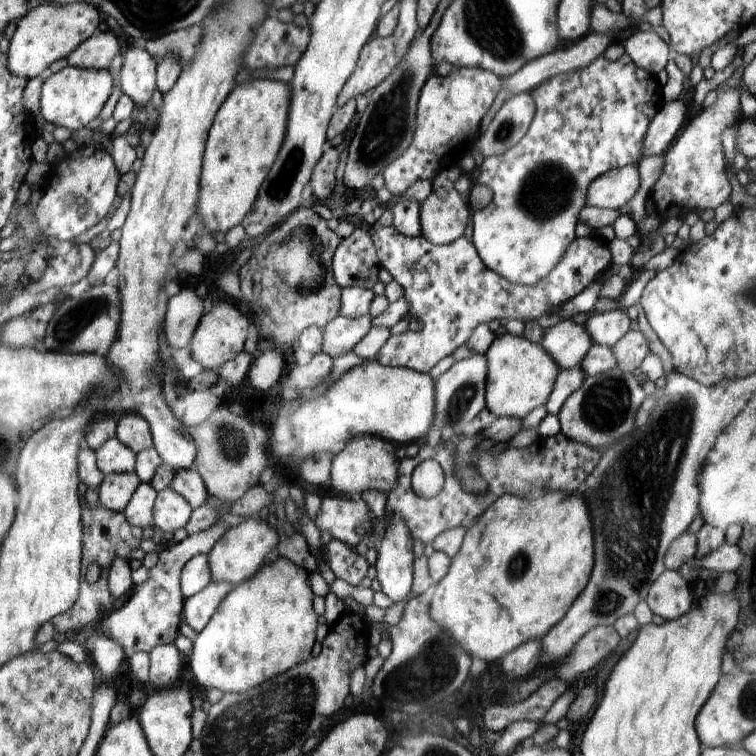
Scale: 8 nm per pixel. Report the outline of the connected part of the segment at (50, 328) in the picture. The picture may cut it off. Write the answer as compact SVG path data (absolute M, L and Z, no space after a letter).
M100 282L91 286L80 297L62 297L60 307L55 308L47 322L44 339L47 350L72 354L106 354L120 334L118 320L122 318L122 306L118 292L118 286Z

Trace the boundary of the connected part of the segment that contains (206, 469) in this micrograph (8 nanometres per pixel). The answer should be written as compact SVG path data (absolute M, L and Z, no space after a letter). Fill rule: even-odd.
M218 408L200 426L186 428L195 439L197 473L203 478L210 496L224 503L233 503L258 484L258 476L269 463L266 454L268 436L260 424L256 434L256 426L244 416L232 414L228 408Z

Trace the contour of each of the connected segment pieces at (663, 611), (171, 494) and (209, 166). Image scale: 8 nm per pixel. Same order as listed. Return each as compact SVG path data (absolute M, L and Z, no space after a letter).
M667 570L654 582L646 599L650 610L665 621L684 616L694 605L688 581L678 571Z
M172 489L157 492L153 506L153 524L164 532L174 532L185 528L194 508L181 494Z
M249 79L232 90L231 96L223 102L222 108L216 113L214 124L210 128L210 136L207 138L202 189L199 190L199 211L209 231L226 234L236 224L240 224L244 215L252 210L260 186L266 180L270 167L283 146L287 133L290 101L291 88L287 80Z

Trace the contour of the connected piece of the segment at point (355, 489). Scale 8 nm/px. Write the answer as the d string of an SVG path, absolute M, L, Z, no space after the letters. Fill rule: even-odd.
M360 436L331 458L331 486L336 490L356 497L369 490L388 494L399 481L399 466L396 452L390 441L378 440L378 437Z

